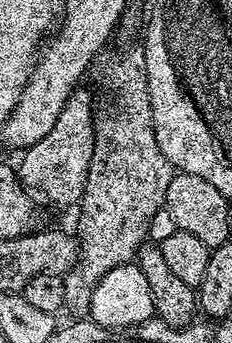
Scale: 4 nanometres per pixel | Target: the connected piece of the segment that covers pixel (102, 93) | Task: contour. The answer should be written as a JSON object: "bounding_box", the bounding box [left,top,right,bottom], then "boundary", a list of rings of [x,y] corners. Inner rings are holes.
{"bounding_box":[64,45,175,308],"boundary":[[[136,45],[127,51],[118,51],[98,71],[92,165],[88,165],[88,181],[84,185],[80,204],[82,212],[78,215],[80,254],[77,265],[64,276],[67,308],[89,308],[94,290],[104,275],[120,265],[131,262],[137,256],[138,250],[147,242],[152,217],[156,217],[160,208],[166,206],[168,185],[175,173],[175,168],[171,167],[164,153],[160,153],[160,145],[156,145],[152,101],[148,93],[148,77],[142,47]]]}

